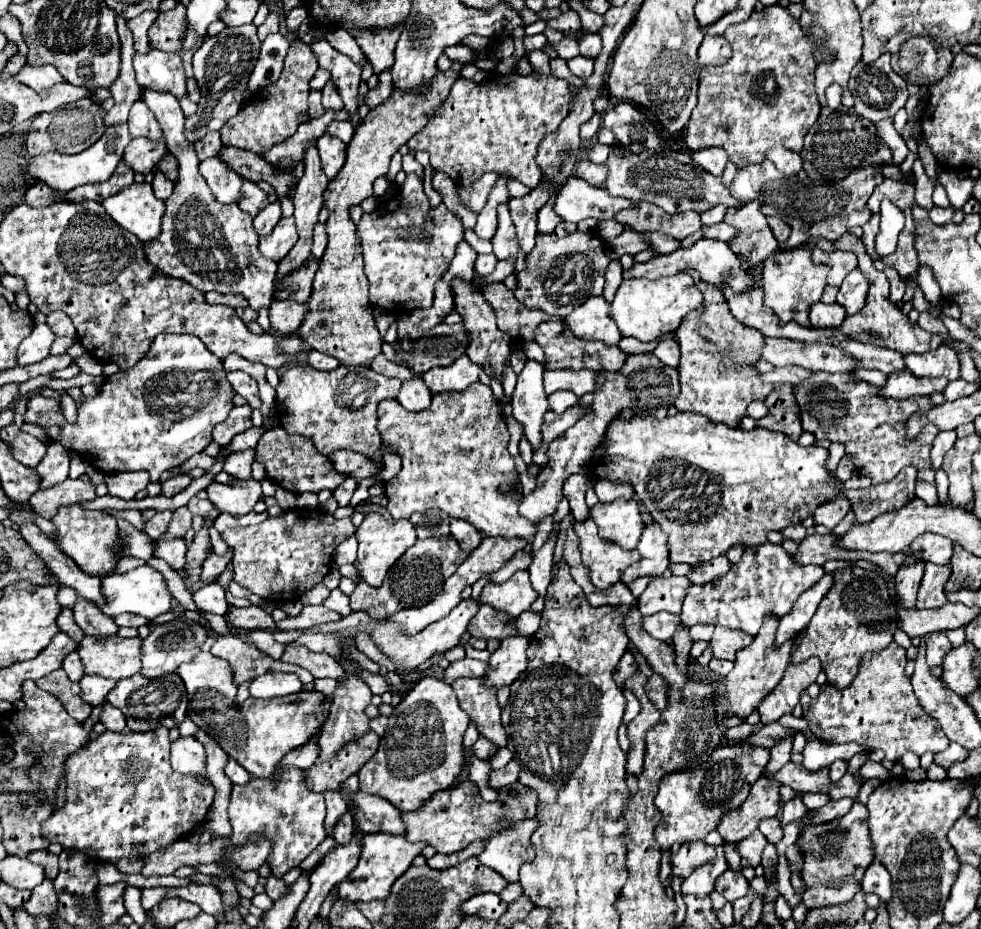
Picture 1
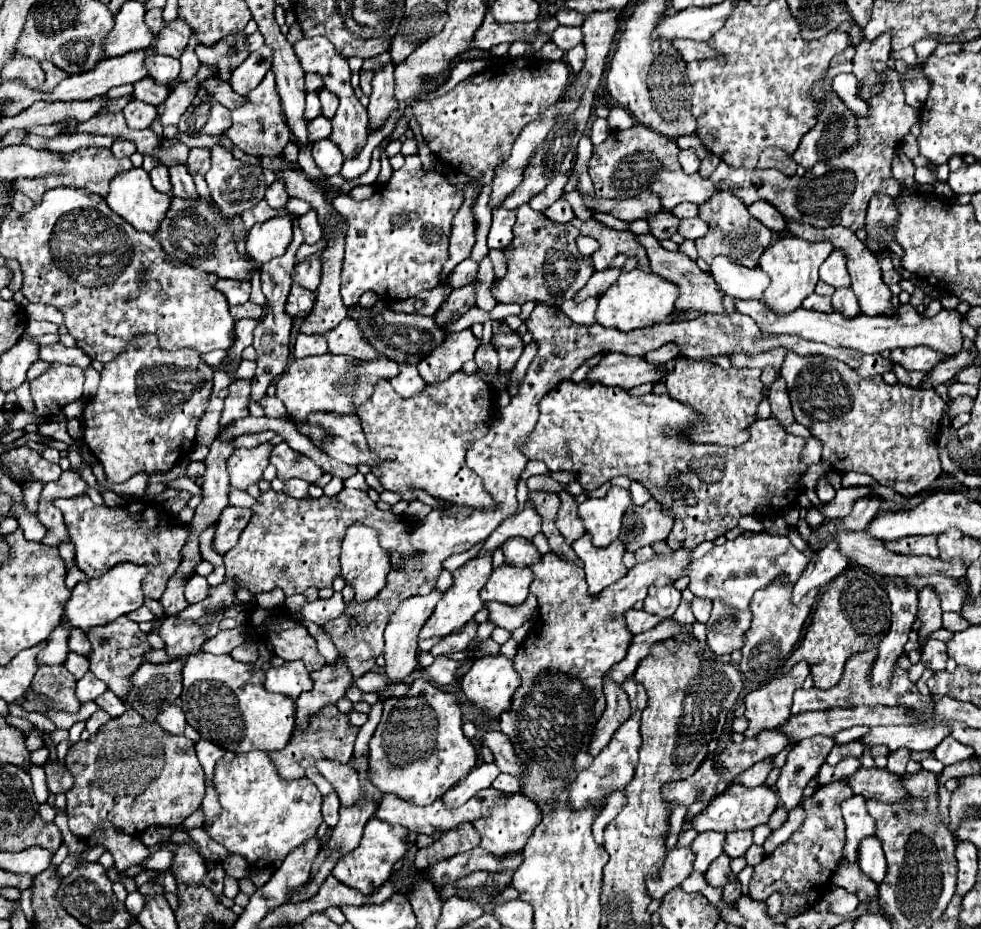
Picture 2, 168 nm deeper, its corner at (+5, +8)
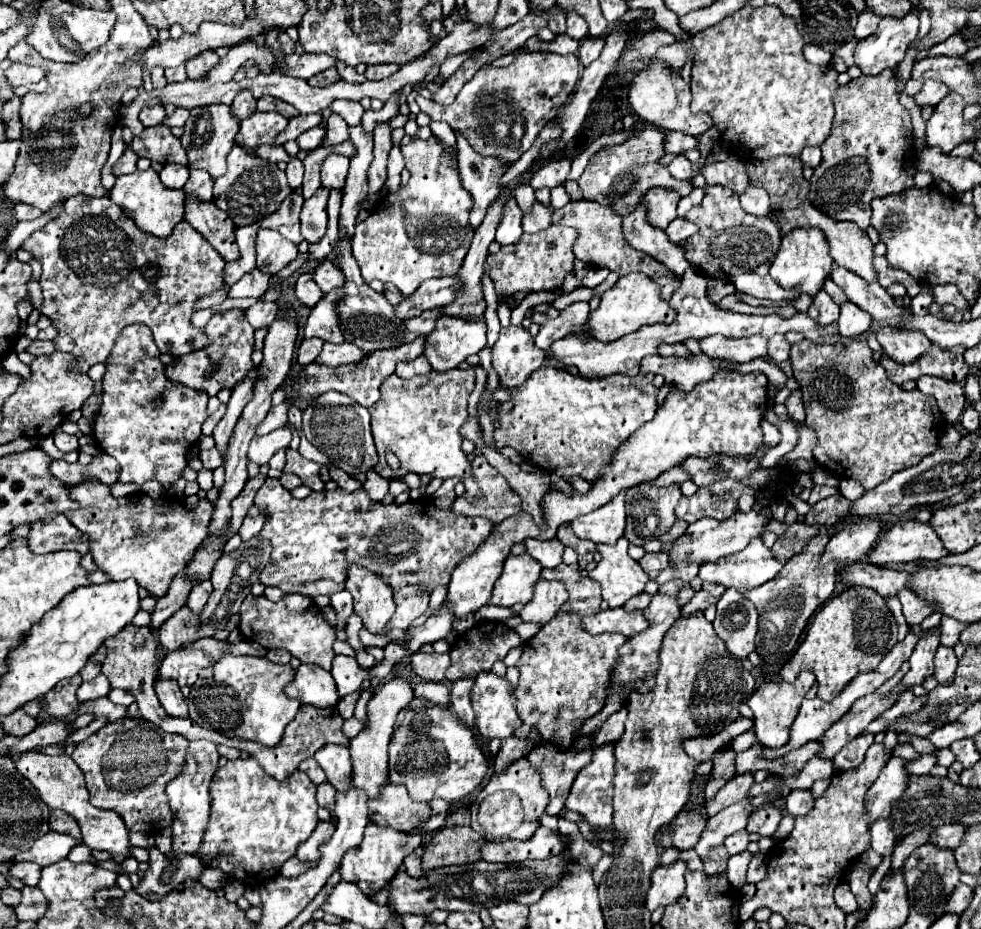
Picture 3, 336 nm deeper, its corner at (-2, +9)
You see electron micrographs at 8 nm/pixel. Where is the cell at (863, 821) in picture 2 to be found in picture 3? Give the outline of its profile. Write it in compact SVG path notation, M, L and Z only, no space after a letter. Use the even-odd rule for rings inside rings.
M891 758L881 770L875 784L865 796L867 806L867 824L873 824L877 818L887 818L891 814L891 804L901 798L909 784L909 772L905 768L905 758Z

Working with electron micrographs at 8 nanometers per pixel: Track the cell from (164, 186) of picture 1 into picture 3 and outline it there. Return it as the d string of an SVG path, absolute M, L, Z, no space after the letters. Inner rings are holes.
M165 164L159 176L167 188L183 188L185 182L189 180L189 168L179 164Z

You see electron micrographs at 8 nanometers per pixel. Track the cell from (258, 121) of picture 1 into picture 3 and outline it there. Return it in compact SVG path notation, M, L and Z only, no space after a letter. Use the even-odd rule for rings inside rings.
M255 112L253 116L241 122L235 140L247 146L259 146L259 144L273 146L277 134L283 132L285 126L287 118L283 118L279 112Z

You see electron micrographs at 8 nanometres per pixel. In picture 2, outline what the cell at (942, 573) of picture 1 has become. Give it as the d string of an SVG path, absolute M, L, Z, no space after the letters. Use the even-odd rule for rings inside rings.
M924 587L920 591L920 603L918 603L918 619L922 621L920 625L920 643L924 643L924 637L930 633L942 629L942 609L940 609L940 597L932 587Z

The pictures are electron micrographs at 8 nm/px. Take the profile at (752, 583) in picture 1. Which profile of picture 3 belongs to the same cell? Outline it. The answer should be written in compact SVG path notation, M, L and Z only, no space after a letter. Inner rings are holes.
M753 538L745 550L701 566L699 578L743 592L745 588L755 588L769 582L781 568L783 566L771 556L771 550L763 546L761 538Z

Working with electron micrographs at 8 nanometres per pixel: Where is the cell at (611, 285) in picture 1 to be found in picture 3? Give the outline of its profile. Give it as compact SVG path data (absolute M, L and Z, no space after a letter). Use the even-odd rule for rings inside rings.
M579 200L579 202L569 202L563 208L553 208L553 206L545 206L541 202L533 202L531 210L523 216L523 232L533 234L539 230L545 230L551 224L567 224L573 226L579 236L577 242L573 246L573 254L583 260L585 264L591 264L595 268L607 268L611 272L617 272L619 276L625 276L629 272L643 272L647 274L653 282L659 284L663 298L671 298L671 294L679 288L681 280L675 278L675 274L671 274L671 270L667 270L661 262L653 260L651 256L633 250L631 246L627 246L623 232L621 232L621 218L619 214L615 214L615 210L611 210L609 206L599 206L597 202L587 202L587 200Z

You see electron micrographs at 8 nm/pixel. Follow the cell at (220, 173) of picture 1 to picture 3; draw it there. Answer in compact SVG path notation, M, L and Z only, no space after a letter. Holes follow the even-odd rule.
M241 146L231 148L231 152L227 154L227 166L229 166L227 174L221 176L219 182L215 182L213 200L219 210L227 212L235 226L247 226L263 220L267 214L273 214L281 206L287 194L293 192L285 172L279 170L277 164L251 156Z

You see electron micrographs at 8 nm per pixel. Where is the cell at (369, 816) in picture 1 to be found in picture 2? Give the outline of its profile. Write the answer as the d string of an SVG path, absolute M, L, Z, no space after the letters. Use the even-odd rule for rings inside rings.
M322 759L316 763L316 767L332 783L332 787L338 793L340 803L344 807L352 807L352 805L364 801L364 787L362 787L356 771L350 769L350 765L340 765L336 761Z

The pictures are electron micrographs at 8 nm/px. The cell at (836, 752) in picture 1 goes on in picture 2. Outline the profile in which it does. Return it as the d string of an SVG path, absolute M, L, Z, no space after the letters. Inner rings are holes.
M924 725L924 727L874 727L868 735L860 737L866 747L874 745L886 745L890 751L896 751L900 747L906 747L910 751L934 751L940 741L950 733L950 729L944 729L944 725Z

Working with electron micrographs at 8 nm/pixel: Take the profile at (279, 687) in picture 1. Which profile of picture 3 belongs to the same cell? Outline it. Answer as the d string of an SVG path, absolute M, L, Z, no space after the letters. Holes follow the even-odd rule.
M301 664L295 672L295 680L285 690L291 698L299 698L301 704L309 704L315 708L335 706L339 702L339 694L335 690L335 680L331 678L331 674L313 664Z

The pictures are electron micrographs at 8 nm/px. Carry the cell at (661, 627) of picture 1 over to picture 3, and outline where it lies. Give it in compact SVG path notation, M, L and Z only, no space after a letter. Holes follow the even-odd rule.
M615 608L615 610L605 610L601 614L593 614L593 616L585 616L581 618L581 626L583 630L587 630L589 634L603 634L603 632L617 632L623 636L635 636L639 632L643 632L647 628L647 620L643 616L643 612L633 612L627 614L623 608Z

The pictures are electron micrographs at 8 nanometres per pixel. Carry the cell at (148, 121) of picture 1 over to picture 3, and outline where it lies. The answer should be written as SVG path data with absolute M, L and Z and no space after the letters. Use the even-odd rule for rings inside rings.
M161 104L151 106L151 108L143 108L139 114L139 120L143 122L143 126L157 126L161 124L165 118L165 108Z

